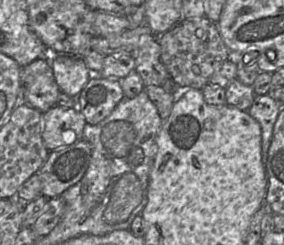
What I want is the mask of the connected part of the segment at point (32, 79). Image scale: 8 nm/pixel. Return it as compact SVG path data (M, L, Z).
M40 58L21 68L21 100L45 113L56 105L59 89L48 58Z

